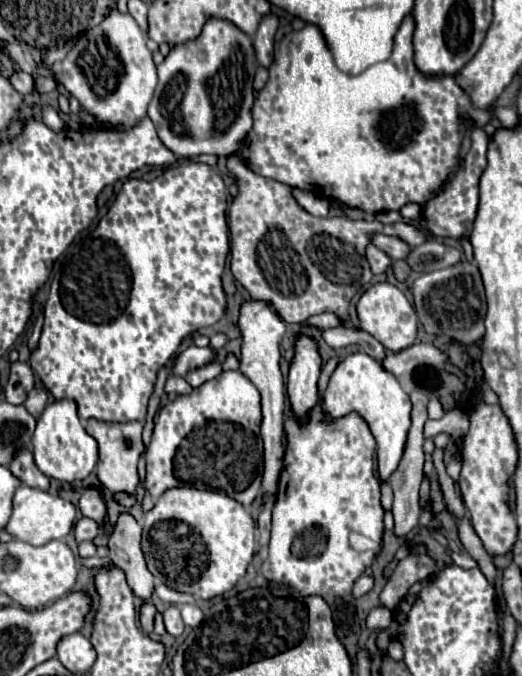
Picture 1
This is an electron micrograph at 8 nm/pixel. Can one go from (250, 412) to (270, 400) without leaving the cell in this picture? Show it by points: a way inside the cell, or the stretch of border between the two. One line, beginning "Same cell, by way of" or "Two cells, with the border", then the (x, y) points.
Two cells, with the border (239, 370), (257, 387), (260, 393), (262, 411), (260, 434), (264, 447), (264, 471)

